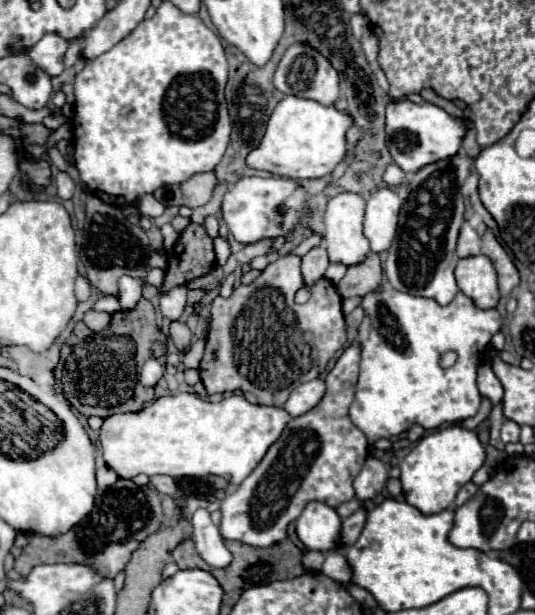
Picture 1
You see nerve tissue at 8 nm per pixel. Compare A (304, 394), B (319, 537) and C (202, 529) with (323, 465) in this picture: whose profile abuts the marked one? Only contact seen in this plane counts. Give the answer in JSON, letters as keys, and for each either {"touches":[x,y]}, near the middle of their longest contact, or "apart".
{"A":{"touches":[316,403]},"B":{"touches":[317,501]},"C":{"touches":[219,532]}}

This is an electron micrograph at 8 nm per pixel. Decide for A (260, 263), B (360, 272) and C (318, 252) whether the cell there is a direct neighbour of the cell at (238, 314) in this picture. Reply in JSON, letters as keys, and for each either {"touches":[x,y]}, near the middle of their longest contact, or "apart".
{"A":{"touches":[271,262]},"B":{"touches":[337,292]},"C":{"touches":[301,272]}}

